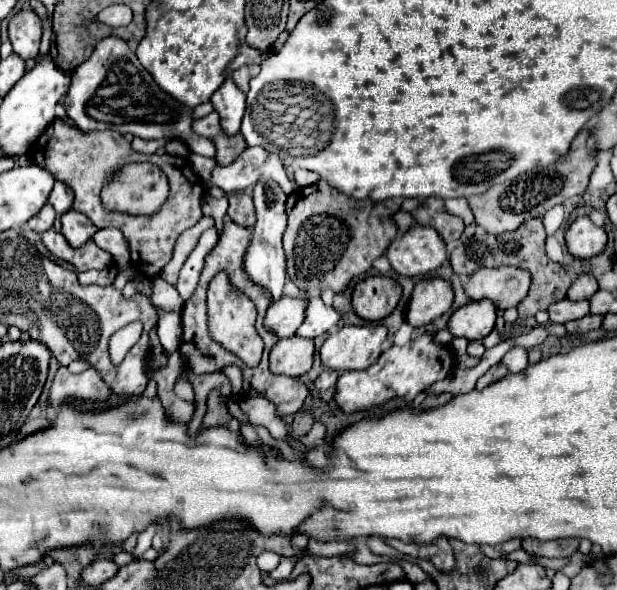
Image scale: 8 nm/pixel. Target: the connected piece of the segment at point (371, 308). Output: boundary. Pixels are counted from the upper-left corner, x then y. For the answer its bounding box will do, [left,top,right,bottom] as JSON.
[351,276,401,322]

